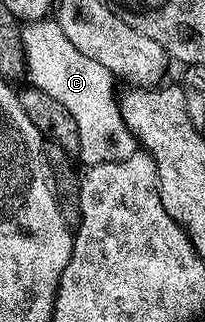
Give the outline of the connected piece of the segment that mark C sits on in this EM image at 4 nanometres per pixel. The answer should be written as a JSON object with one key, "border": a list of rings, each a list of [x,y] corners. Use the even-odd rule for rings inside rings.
{"border":[[[47,18],[45,20],[32,20],[21,25],[22,30],[22,55],[26,60],[26,68],[30,71],[29,83],[35,88],[44,90],[51,98],[56,98],[72,118],[76,118],[76,130],[80,130],[80,146],[78,147],[77,159],[83,160],[83,165],[103,164],[104,162],[120,162],[132,158],[139,151],[140,145],[128,130],[128,126],[122,117],[122,105],[119,93],[114,93],[116,77],[100,62],[88,58],[88,54],[82,54],[68,38],[64,38],[64,32],[60,30],[57,19]]]}

